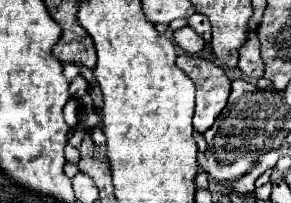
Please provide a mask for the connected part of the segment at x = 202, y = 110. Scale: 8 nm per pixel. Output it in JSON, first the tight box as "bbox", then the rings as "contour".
{"bbox":[177,54,231,134],"contour":[[[183,54],[177,58],[177,66],[193,80],[197,88],[197,108],[193,128],[203,134],[213,126],[213,122],[227,104],[231,92],[229,78],[225,70],[199,56]]]}

